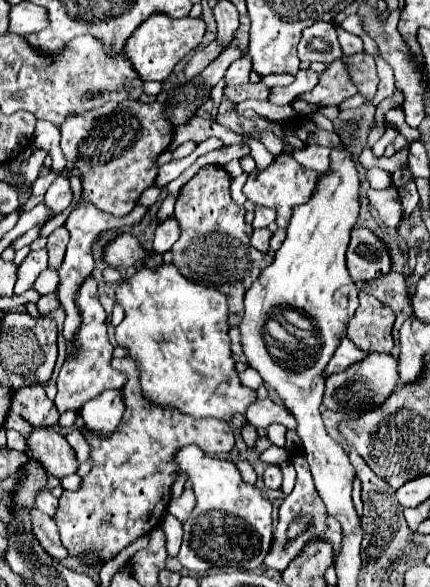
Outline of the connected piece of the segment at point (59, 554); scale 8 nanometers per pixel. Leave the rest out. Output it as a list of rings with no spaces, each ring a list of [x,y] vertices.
[[[32,509],[32,533],[54,559],[58,561],[68,559],[68,551],[64,549],[64,545],[60,545],[60,533],[56,529],[54,519],[40,513],[38,509]]]

